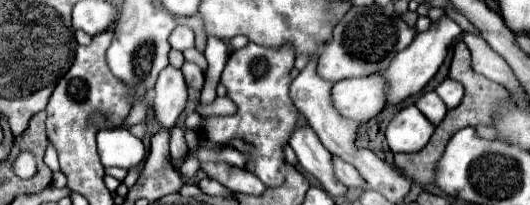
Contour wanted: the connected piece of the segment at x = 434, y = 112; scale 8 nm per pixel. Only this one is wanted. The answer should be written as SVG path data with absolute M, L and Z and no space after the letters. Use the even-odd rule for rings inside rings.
M428 92L428 94L420 96L420 98L416 100L416 106L418 106L418 110L420 110L434 126L438 126L438 124L442 122L442 118L446 116L446 112L448 112L448 108L444 106L444 102L438 98L436 92Z

